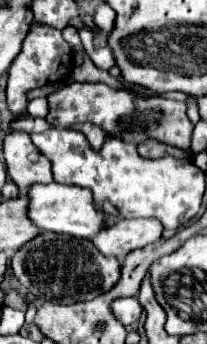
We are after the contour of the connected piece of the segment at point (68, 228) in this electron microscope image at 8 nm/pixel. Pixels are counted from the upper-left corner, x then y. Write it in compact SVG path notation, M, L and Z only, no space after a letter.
M58 182L50 184L34 184L28 190L28 218L40 228L58 234L78 236L78 238L94 238L102 230L104 212L92 202L92 192L78 186L66 186Z

